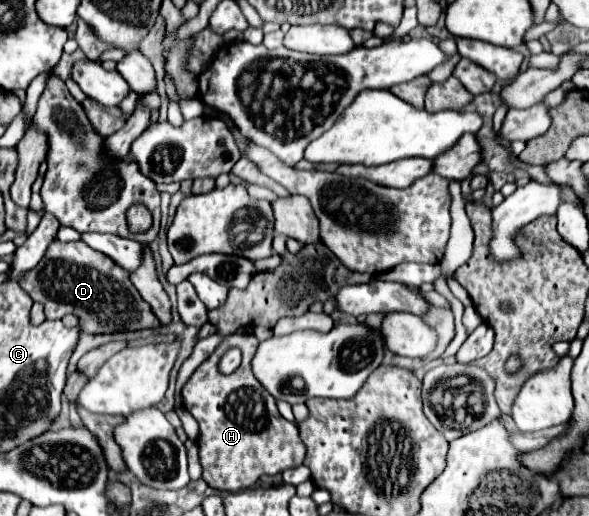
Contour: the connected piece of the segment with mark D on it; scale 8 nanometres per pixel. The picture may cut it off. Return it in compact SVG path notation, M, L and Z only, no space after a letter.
M52 241L44 259L24 273L18 283L34 301L44 305L48 319L62 319L68 313L76 315L82 333L126 333L160 327L150 305L132 285L130 273L110 257L104 257L104 253L88 247L84 241Z

